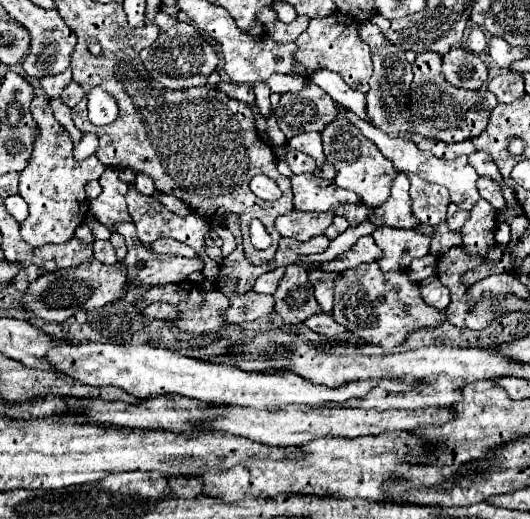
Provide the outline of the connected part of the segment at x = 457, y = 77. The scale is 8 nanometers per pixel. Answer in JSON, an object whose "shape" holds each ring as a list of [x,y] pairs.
{"shape":[[[452,46],[450,52],[444,54],[442,74],[456,88],[480,90],[488,78],[488,68],[476,54],[462,46]]]}

